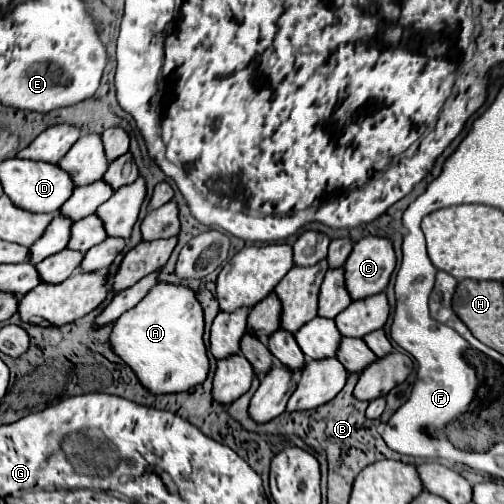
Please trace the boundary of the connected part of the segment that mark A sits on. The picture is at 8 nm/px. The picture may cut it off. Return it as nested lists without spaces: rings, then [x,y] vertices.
[[[156,284],[134,308],[112,326],[110,348],[138,376],[150,394],[178,394],[198,386],[208,376],[208,356],[202,340],[202,306],[186,286]]]

